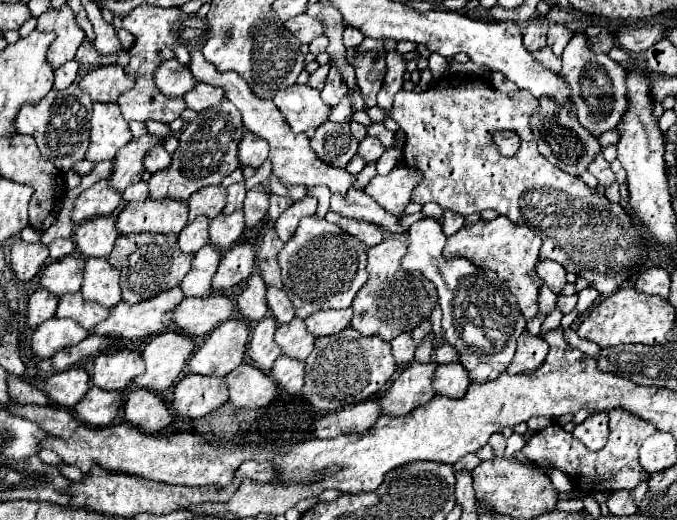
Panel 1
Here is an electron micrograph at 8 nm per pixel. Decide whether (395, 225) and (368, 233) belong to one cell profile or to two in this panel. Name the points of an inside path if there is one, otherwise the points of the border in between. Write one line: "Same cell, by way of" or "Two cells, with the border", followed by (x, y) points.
Two cells, with the border (330, 210), (343, 217), (375, 223), (386, 234)

